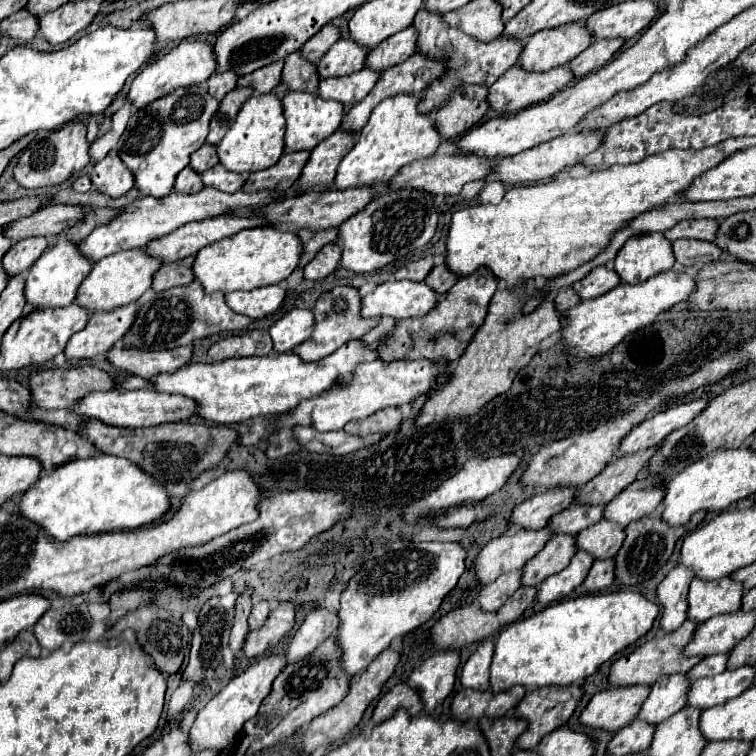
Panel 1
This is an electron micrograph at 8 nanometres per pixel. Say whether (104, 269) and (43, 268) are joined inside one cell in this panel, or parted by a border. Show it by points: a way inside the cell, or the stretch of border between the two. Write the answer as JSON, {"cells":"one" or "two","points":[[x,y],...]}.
{"cells":"two","points":[[75,302],[78,287],[82,284],[82,281],[90,274],[93,264]]}

